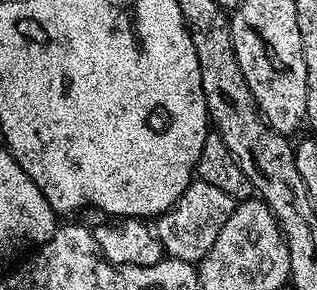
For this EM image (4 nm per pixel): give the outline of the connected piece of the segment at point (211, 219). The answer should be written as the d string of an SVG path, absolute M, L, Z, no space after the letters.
M195 179L181 194L180 200L155 219L155 239L159 240L169 257L197 264L212 248L236 206L237 201L220 188L215 188L202 179Z

